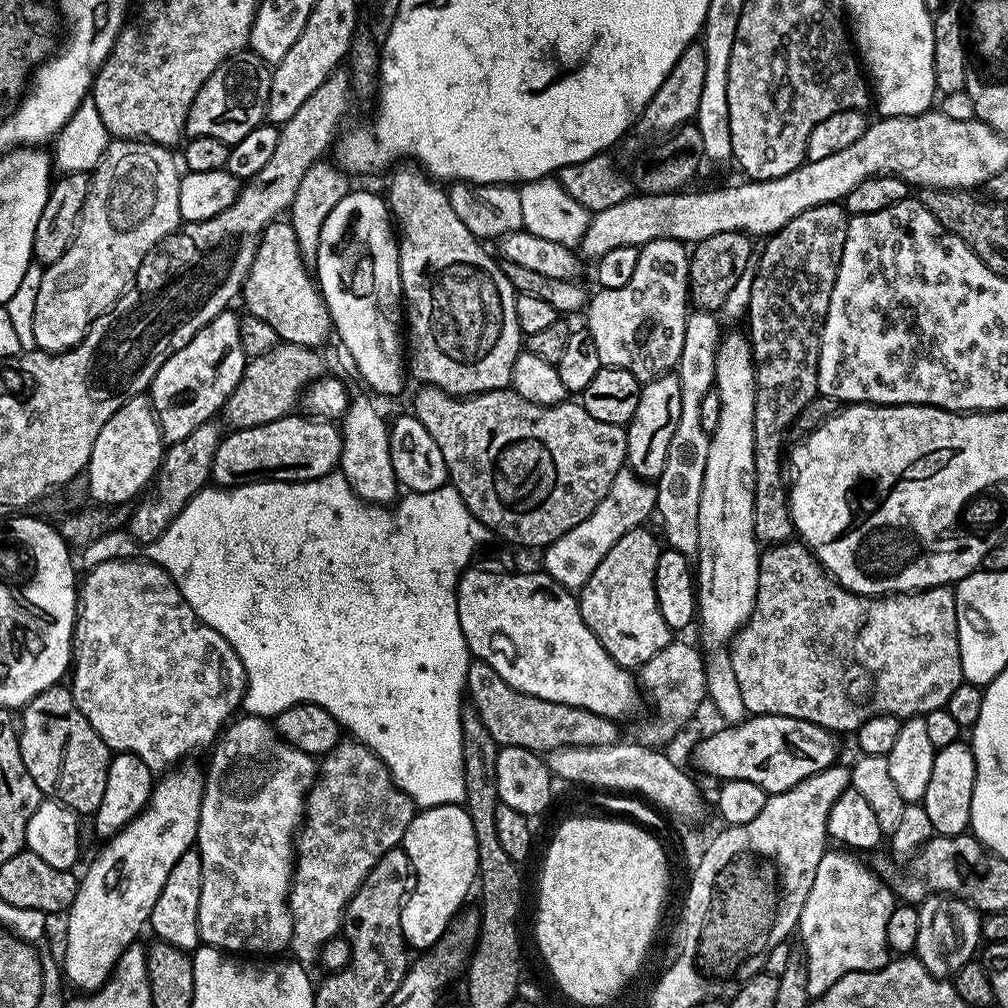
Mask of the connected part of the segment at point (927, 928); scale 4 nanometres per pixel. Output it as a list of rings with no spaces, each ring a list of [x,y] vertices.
[[[943,894],[926,897],[920,901],[918,907],[918,942],[914,953],[916,959],[922,962],[922,966],[926,966],[926,970],[930,970],[930,974],[945,978],[955,977],[956,972],[966,966],[966,962],[974,959],[981,947],[981,913],[966,900]]]

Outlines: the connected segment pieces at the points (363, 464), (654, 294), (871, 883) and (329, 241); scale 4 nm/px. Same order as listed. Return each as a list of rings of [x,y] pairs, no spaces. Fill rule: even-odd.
[[[372,408],[358,413],[353,420],[347,420],[339,425],[342,438],[339,475],[346,478],[356,497],[365,504],[391,505],[397,499],[398,485],[388,454],[389,421],[387,419],[384,421]]]
[[[655,240],[643,245],[638,254],[638,266],[626,286],[600,288],[586,305],[588,324],[586,331],[598,346],[598,358],[606,368],[621,368],[641,382],[655,380],[657,376],[671,373],[677,367],[686,336],[689,299],[689,249],[678,240]]]
[[[848,850],[832,851],[825,851],[824,857],[818,862],[818,870],[814,870],[814,886],[810,886],[810,894],[806,894],[806,906],[802,906],[798,925],[798,937],[800,936],[801,940],[799,943],[808,959],[806,990],[809,997],[826,994],[826,990],[830,990],[830,986],[834,986],[834,982],[838,982],[838,978],[846,974],[873,972],[886,966],[890,959],[886,942],[886,921],[898,903],[897,897],[891,887],[869,865],[868,869],[860,861],[863,859],[859,855]]]
[[[356,190],[349,191],[349,194],[346,198],[342,198],[342,202],[338,202],[338,206],[334,206],[334,210],[330,210],[330,214],[326,214],[326,222],[322,222],[322,234],[320,235],[320,241],[318,242],[318,254],[316,255],[314,261],[314,279],[317,284],[320,285],[320,293],[324,295],[324,301],[326,302],[326,306],[328,307],[328,313],[330,314],[330,318],[332,319],[332,326],[334,329],[335,339],[340,339],[342,343],[344,343],[344,348],[348,351],[348,356],[350,359],[356,363],[356,368],[360,371],[360,376],[365,380],[366,383],[369,384],[370,387],[373,388],[374,391],[377,392],[380,396],[396,396],[400,391],[404,388],[404,374],[406,376],[406,352],[402,347],[402,338],[400,342],[400,328],[402,332],[402,295],[401,295],[401,286],[400,286],[400,245],[398,243],[397,233],[394,231],[394,220],[390,215],[390,209],[386,203],[385,197],[383,195],[375,196],[372,192],[356,192]]]

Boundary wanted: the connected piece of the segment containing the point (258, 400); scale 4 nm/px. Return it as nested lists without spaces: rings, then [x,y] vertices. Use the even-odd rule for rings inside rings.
[[[280,342],[274,350],[249,359],[244,365],[242,378],[227,393],[228,401],[224,404],[224,416],[232,423],[231,427],[262,426],[289,415],[295,409],[292,407],[295,406],[300,391],[325,375],[324,360],[320,354],[314,348]]]

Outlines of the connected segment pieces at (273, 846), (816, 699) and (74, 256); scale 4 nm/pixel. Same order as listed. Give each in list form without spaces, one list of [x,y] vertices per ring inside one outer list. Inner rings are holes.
[[[241,715],[233,719],[223,729],[222,739],[211,749],[212,761],[204,772],[204,797],[198,822],[198,834],[195,847],[200,849],[202,858],[202,898],[198,898],[198,930],[200,939],[209,948],[218,948],[229,954],[256,954],[252,952],[268,952],[264,954],[280,954],[292,943],[292,915],[288,909],[288,890],[292,883],[294,867],[294,837],[304,818],[304,801],[308,791],[312,789],[318,775],[317,761],[308,752],[298,750],[287,744],[280,737],[275,727],[263,716]]]
[[[802,542],[773,544],[761,551],[756,604],[752,607],[748,623],[736,633],[730,651],[734,675],[738,678],[745,710],[748,714],[789,716],[820,724],[837,733],[855,733],[856,729],[862,726],[862,722],[866,722],[872,716],[907,718],[943,708],[947,705],[950,694],[954,694],[954,690],[958,690],[958,686],[964,680],[962,658],[958,654],[956,593],[951,587],[921,588],[919,592],[897,592],[895,596],[859,596],[846,590],[841,584],[837,584],[833,576],[829,576],[828,571],[816,560],[816,555]]]
[[[113,139],[100,165],[90,173],[86,202],[76,223],[74,238],[66,254],[44,268],[42,286],[38,286],[38,302],[34,302],[34,342],[41,353],[64,354],[82,343],[93,322],[128,291],[140,263],[181,227],[178,190],[182,172],[176,169],[177,157],[175,160],[168,152],[171,151],[165,145],[149,144],[147,140]]]

